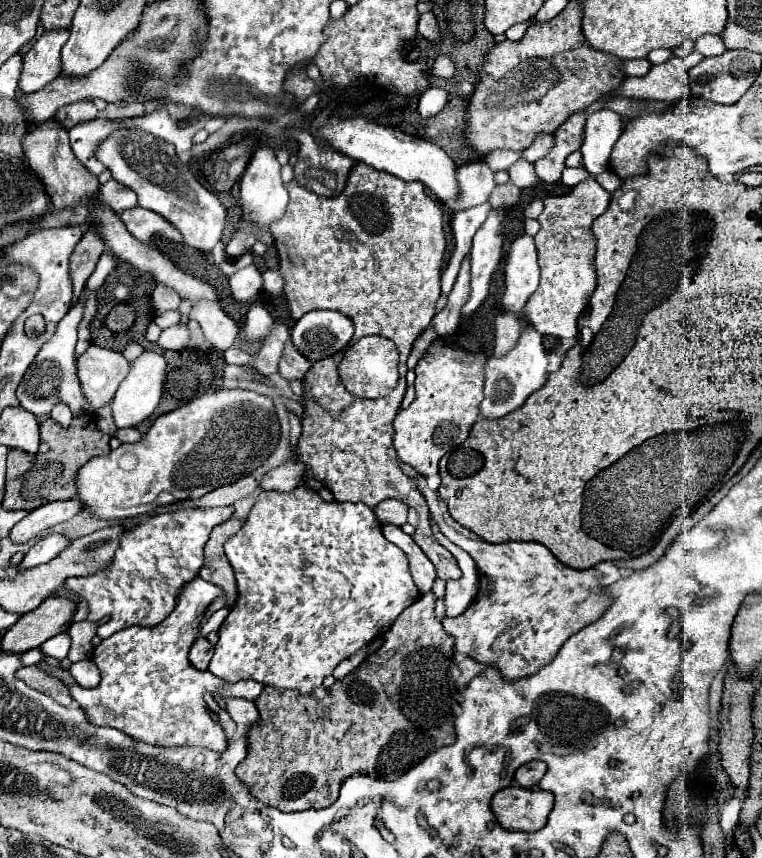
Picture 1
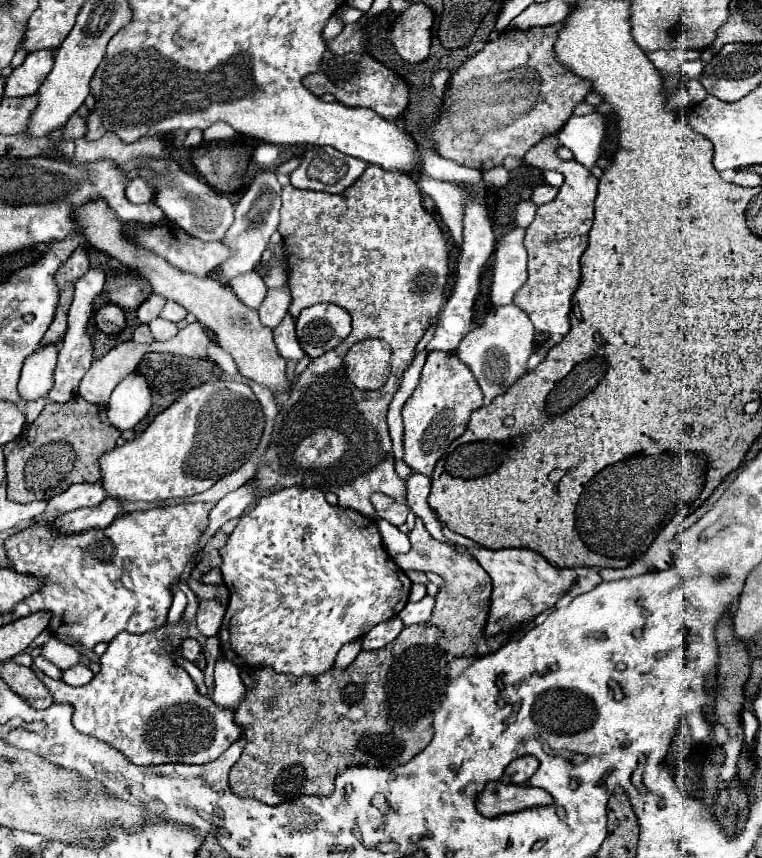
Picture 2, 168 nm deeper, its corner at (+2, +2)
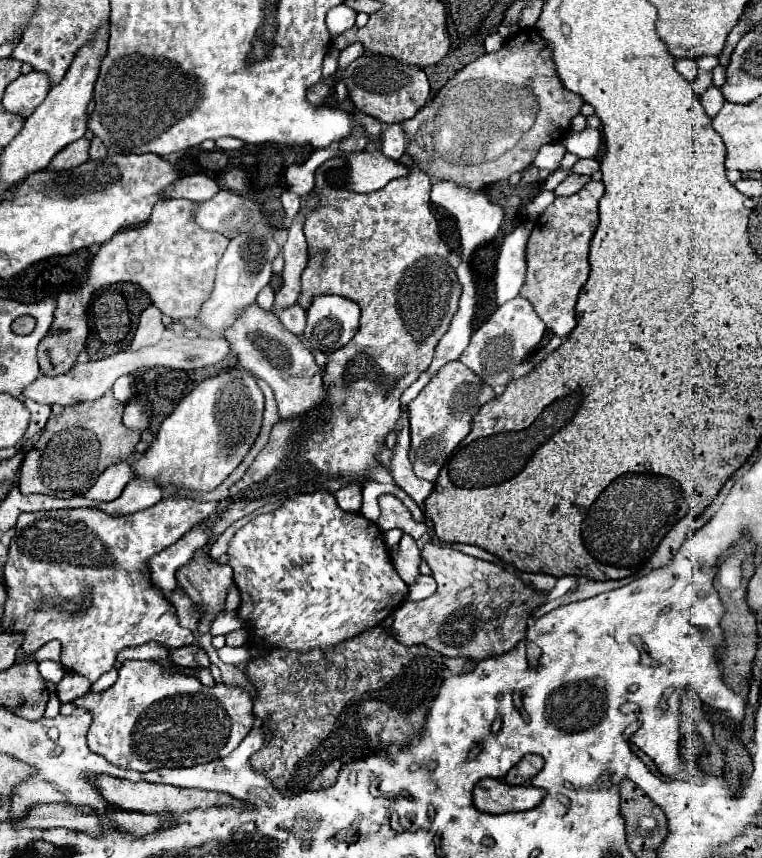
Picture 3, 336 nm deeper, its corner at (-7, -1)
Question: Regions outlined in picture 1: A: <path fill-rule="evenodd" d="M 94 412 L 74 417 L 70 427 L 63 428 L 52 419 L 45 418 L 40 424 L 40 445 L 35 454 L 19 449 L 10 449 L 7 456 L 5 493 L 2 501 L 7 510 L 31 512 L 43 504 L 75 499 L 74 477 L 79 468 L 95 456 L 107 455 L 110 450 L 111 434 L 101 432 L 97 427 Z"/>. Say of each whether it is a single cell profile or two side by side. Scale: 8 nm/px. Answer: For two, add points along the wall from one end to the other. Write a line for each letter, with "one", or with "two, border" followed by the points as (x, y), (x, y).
A: one

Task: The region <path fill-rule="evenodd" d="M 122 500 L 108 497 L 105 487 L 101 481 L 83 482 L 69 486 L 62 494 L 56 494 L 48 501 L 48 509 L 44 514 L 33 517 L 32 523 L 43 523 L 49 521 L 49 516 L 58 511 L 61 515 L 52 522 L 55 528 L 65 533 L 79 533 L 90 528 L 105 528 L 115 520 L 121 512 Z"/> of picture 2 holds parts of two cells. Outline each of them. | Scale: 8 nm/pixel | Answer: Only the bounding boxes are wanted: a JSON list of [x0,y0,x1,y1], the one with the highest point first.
[[32,481,108,523],[54,497,122,533]]

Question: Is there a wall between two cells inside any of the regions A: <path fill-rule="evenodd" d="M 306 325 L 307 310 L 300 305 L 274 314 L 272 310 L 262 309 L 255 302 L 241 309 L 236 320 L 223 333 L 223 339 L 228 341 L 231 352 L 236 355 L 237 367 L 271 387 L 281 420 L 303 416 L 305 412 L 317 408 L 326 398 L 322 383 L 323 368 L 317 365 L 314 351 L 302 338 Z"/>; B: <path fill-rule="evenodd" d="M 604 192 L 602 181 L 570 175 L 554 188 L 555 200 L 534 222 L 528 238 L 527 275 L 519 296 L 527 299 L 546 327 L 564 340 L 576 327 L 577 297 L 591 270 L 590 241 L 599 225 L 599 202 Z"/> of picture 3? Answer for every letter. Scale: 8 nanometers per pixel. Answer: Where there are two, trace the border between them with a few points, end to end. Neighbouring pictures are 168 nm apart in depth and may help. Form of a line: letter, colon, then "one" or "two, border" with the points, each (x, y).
A: two, border (277, 314), (277, 318), (289, 332), (301, 337)
B: two, border (591, 179), (576, 192), (555, 198)

